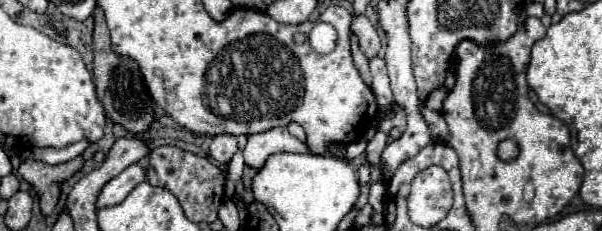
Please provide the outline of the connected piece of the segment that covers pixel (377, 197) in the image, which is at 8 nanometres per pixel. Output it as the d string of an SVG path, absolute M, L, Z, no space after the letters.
M371 182L371 186L369 186L369 204L373 206L375 212L383 212L385 198L387 198L385 184L383 182Z

